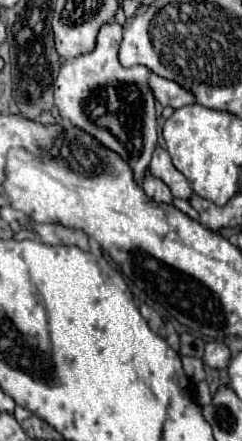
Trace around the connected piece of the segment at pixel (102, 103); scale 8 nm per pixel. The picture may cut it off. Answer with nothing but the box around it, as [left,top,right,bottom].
[55,25,157,181]

